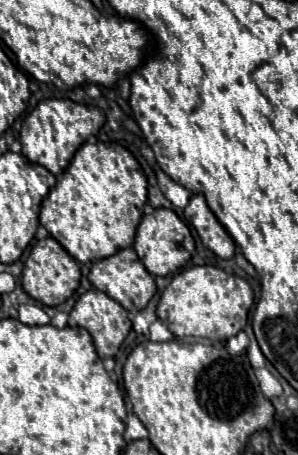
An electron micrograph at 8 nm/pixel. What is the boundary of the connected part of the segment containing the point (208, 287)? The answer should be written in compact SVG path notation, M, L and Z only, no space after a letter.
M194 265L174 275L170 285L160 295L156 315L176 337L202 337L222 341L234 337L246 327L252 303L254 293L244 279L228 275L214 265Z

